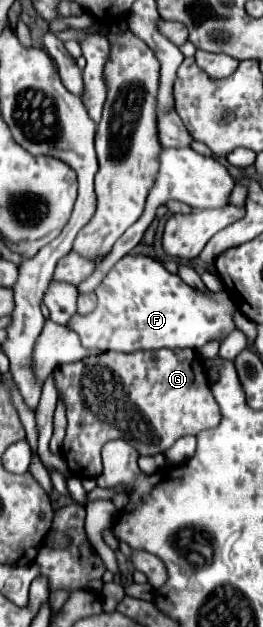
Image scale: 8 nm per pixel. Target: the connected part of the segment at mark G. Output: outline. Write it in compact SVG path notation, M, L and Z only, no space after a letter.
M158 349L158 351L134 351L134 353L118 353L106 351L96 357L86 357L82 361L70 365L58 365L56 371L56 387L62 393L68 417L66 439L62 447L62 455L70 467L70 473L80 479L96 479L102 471L100 451L104 443L112 439L124 439L140 455L160 455L168 447L172 447L180 437L196 435L198 431L212 429L220 423L222 415L218 403L212 397L208 383L208 369L204 359L194 349Z

